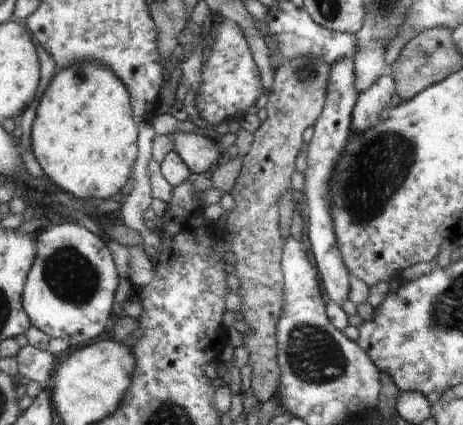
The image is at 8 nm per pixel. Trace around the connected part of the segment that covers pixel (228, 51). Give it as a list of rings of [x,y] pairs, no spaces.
[[[221,18],[215,34],[213,50],[202,62],[201,86],[197,98],[194,98],[198,116],[213,128],[227,118],[243,118],[251,108],[255,108],[255,104],[259,104],[259,100],[263,100],[263,96],[267,96],[267,88],[263,88],[263,68],[259,68],[259,60],[255,60],[251,40],[245,38],[243,28],[233,20]]]

